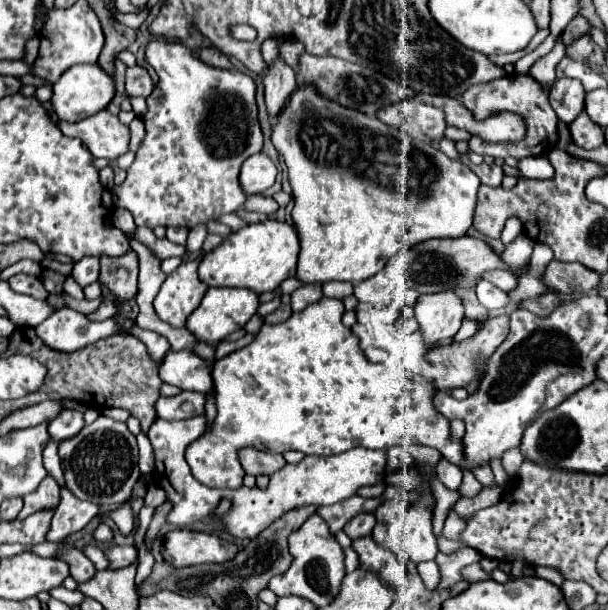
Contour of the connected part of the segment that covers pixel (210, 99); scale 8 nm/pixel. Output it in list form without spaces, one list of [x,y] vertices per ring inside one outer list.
[[[151,40],[147,46],[147,62],[159,76],[157,88],[153,90],[151,98],[147,98],[149,112],[143,118],[147,136],[129,168],[129,178],[111,190],[113,204],[129,210],[135,224],[147,228],[195,228],[201,222],[217,220],[223,214],[243,208],[247,194],[243,194],[243,188],[239,186],[241,162],[263,148],[263,134],[257,122],[255,106],[255,82],[247,74],[203,64],[185,44],[179,42]]]

